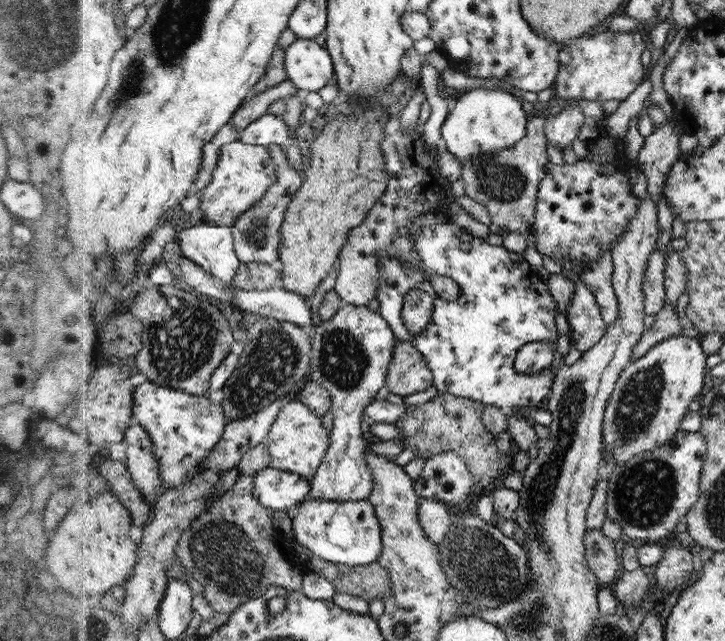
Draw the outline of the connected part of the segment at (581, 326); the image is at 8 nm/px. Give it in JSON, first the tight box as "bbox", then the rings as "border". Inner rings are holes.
{"bbox":[564,281,608,353],"border":[[[574,281],[574,295],[564,313],[571,330],[571,345],[582,353],[596,346],[608,330],[594,292],[583,281]]]}

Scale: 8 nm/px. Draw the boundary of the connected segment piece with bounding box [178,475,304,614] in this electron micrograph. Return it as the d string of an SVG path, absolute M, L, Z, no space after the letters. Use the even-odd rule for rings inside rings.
M242 475L230 492L191 524L178 546L185 571L204 586L203 594L218 613L234 614L242 605L266 595L273 586L303 591L304 566L302 576L300 570L294 572L294 554L284 556L278 546L275 510L258 500L254 488L255 477Z

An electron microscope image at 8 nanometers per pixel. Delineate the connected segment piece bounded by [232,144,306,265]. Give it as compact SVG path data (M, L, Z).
M271 144L267 147L274 163L277 165L278 176L277 184L274 184L268 196L261 201L258 206L252 207L248 212L243 212L238 222L232 227L234 230L234 240L237 241L237 254L242 263L265 263L267 265L281 261L281 248L285 242L282 228L285 226L286 216L289 214L290 205L296 199L298 192L305 184L305 175L301 170L293 168L289 152L281 144Z

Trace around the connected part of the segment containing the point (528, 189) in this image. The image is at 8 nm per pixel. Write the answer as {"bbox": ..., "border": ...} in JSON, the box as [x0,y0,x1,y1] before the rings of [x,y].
{"bbox":[461,117,548,235],"border":[[[531,117],[529,135],[521,142],[493,154],[479,154],[472,164],[461,166],[464,193],[486,208],[492,223],[500,226],[502,233],[520,232],[526,235],[536,222],[536,192],[540,192],[548,174],[544,172],[544,166],[548,165],[546,138],[544,118]]]}

